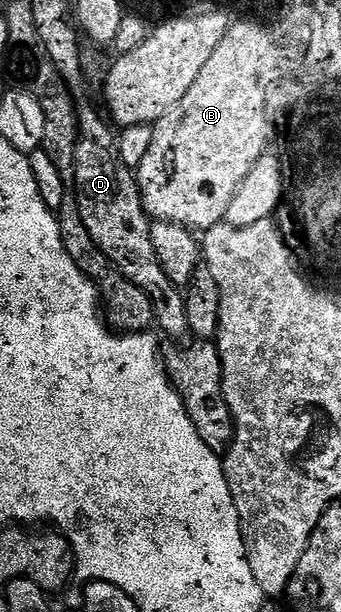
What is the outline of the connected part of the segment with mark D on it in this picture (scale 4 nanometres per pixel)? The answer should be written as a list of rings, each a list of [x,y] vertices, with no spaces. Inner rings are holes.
[[[83,105],[76,112],[78,129],[72,167],[76,173],[74,189],[82,224],[86,224],[86,232],[90,232],[94,244],[98,244],[100,251],[115,264],[118,272],[122,272],[130,284],[138,284],[138,288],[150,296],[158,326],[168,334],[187,335],[188,304],[185,295],[181,287],[174,285],[170,276],[166,276],[162,260],[158,260],[154,252],[154,240],[150,240],[152,222],[144,210],[140,184],[133,170],[122,164],[116,143],[117,131],[110,125],[109,119],[101,114],[94,107]]]

